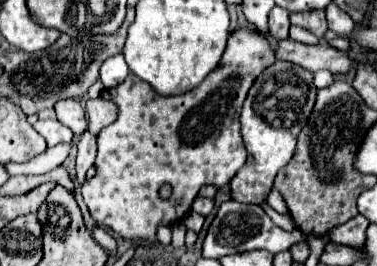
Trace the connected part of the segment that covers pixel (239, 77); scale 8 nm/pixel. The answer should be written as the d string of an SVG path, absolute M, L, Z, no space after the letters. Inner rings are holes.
M237 28L231 32L227 48L219 66L207 74L207 78L185 94L177 96L159 96L147 82L139 76L129 74L125 82L115 88L103 90L103 98L111 98L119 106L117 120L103 128L97 134L97 158L95 158L95 176L81 186L81 196L89 208L91 218L113 232L117 232L125 240L141 240L157 244L157 228L159 226L175 226L181 222L193 206L201 186L213 184L217 188L231 182L231 178L243 168L247 162L247 150L239 132L239 116L241 106L255 78L275 62L275 50L269 40L255 28ZM163 184L173 186L173 194L169 200L159 198L159 188Z

